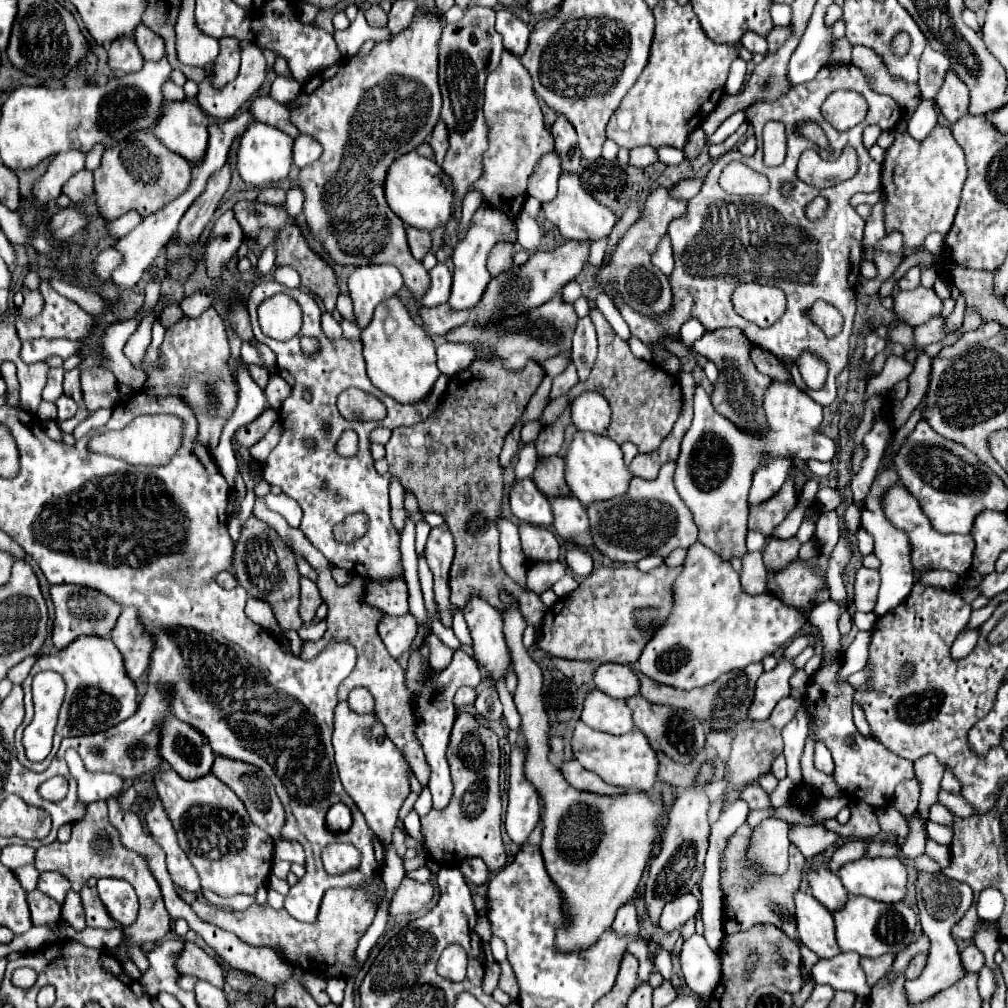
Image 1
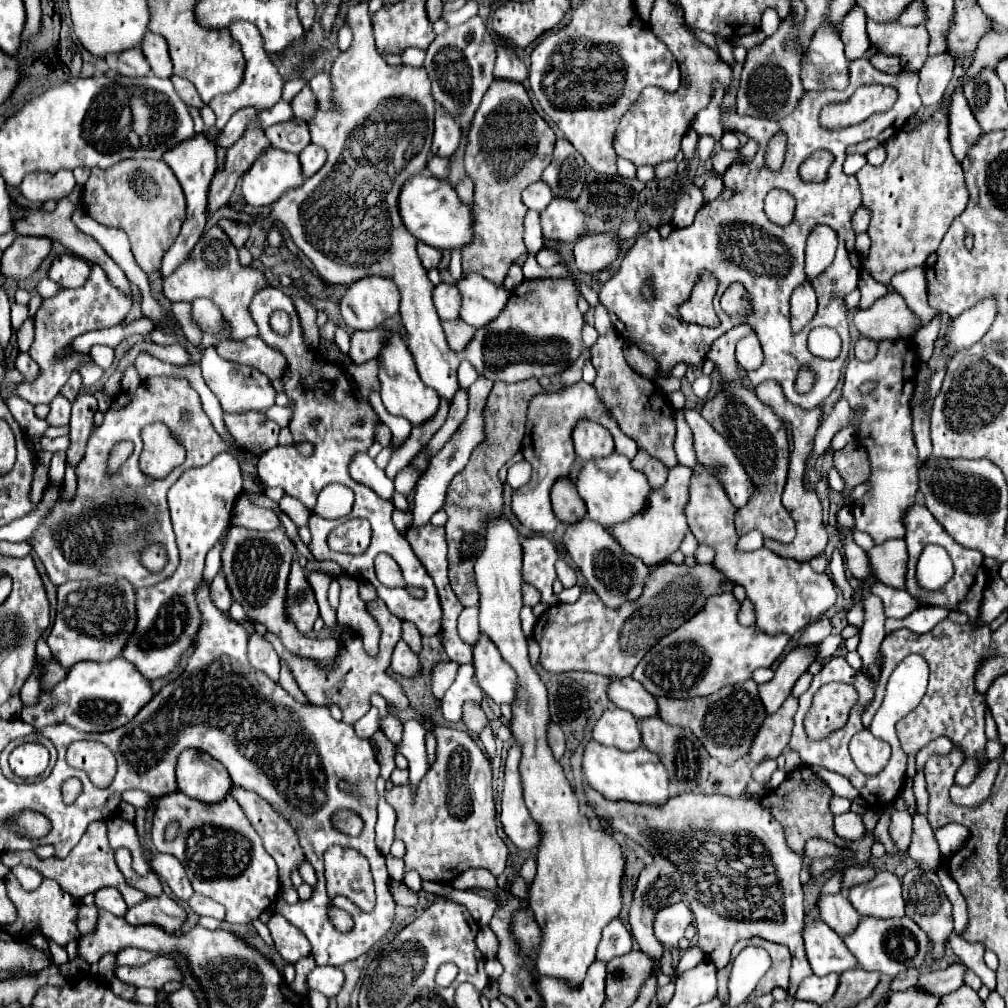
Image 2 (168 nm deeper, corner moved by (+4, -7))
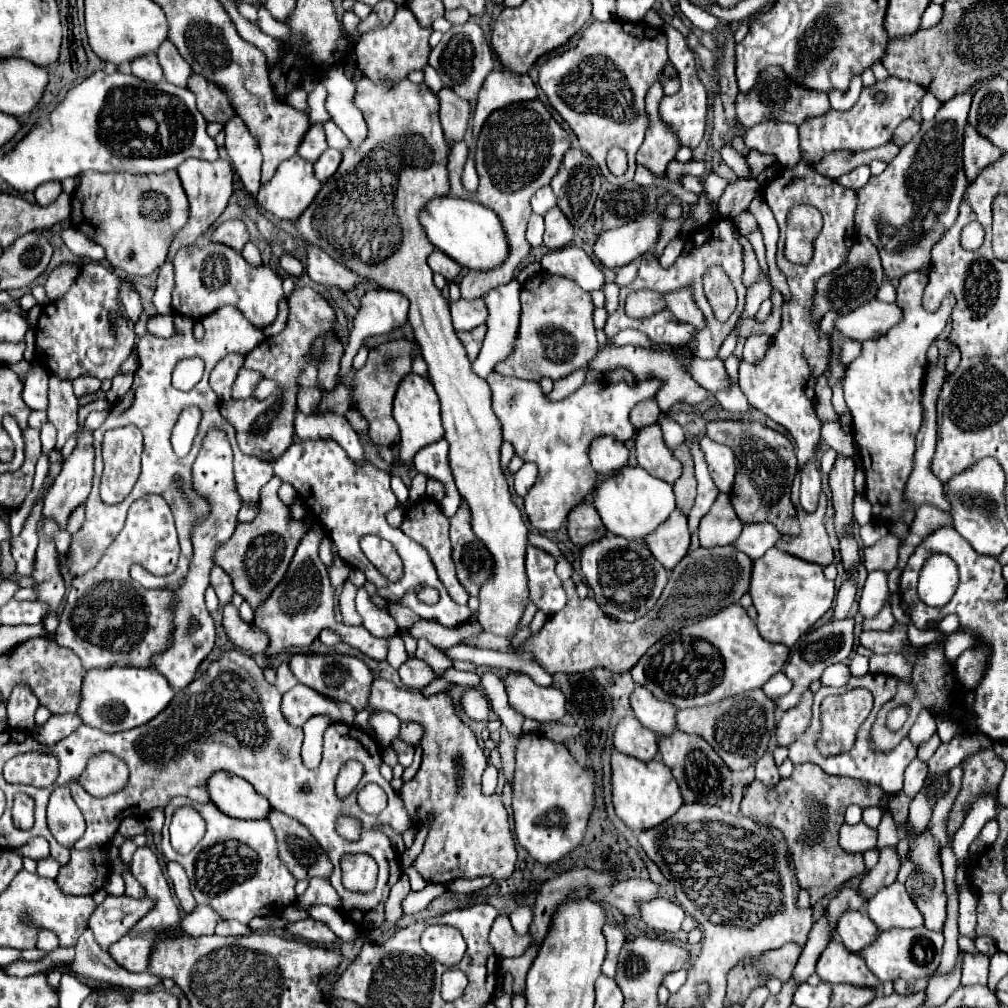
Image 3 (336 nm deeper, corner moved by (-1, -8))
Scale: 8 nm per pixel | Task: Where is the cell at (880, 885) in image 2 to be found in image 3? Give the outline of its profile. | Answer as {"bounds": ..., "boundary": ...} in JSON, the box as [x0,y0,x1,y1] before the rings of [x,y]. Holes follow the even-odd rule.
{"bounds":[867,882,923,930],"boundary":[[[899,882],[877,892],[867,902],[867,910],[869,910],[869,918],[877,924],[879,930],[923,926],[923,914],[909,898],[905,886]]]}

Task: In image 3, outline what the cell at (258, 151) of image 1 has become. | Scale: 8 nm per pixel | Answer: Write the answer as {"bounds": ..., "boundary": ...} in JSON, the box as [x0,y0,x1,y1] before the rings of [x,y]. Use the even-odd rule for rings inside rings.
{"bounds":[257,156,321,222],"boundary":[[[293,156],[289,160],[285,160],[275,176],[271,178],[269,184],[263,184],[259,194],[257,194],[257,202],[263,206],[263,210],[267,210],[275,220],[283,220],[283,222],[295,222],[307,208],[309,204],[315,200],[315,196],[321,190],[321,182],[315,178],[313,172],[313,164],[307,160],[301,160],[301,156]]]}

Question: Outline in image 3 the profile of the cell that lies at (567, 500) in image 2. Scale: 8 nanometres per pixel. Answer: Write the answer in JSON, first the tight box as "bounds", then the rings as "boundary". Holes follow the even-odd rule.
{"bounds":[567,504,607,548],"boundary":[[[579,504],[567,518],[567,532],[575,546],[583,548],[607,534],[607,528],[591,504]]]}

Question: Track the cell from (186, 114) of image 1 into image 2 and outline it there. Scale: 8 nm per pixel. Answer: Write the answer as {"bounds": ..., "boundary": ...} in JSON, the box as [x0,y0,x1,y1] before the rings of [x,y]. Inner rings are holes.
{"bounds":[160,133,216,277],"boundary":[[[196,133],[194,137],[190,139],[184,139],[182,143],[178,143],[176,147],[168,149],[162,159],[170,165],[170,169],[174,171],[174,175],[178,177],[182,189],[184,189],[184,195],[186,195],[186,205],[188,205],[188,215],[186,215],[186,221],[182,225],[182,231],[176,239],[176,243],[168,249],[168,253],[164,255],[162,259],[162,267],[160,267],[160,273],[164,277],[168,277],[174,269],[178,269],[192,253],[194,245],[198,243],[204,227],[206,227],[206,191],[208,191],[208,185],[210,185],[210,179],[216,171],[216,147],[214,143],[204,135],[204,133]]]}

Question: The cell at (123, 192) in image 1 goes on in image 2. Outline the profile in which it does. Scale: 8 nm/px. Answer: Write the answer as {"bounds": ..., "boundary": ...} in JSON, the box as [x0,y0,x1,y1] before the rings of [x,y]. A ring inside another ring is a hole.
{"bounds":[82,159,184,275],"boundary":[[[122,159],[110,169],[92,169],[82,197],[86,213],[106,227],[124,229],[130,237],[138,267],[150,275],[162,263],[164,253],[176,241],[184,215],[184,191],[162,159]]]}

